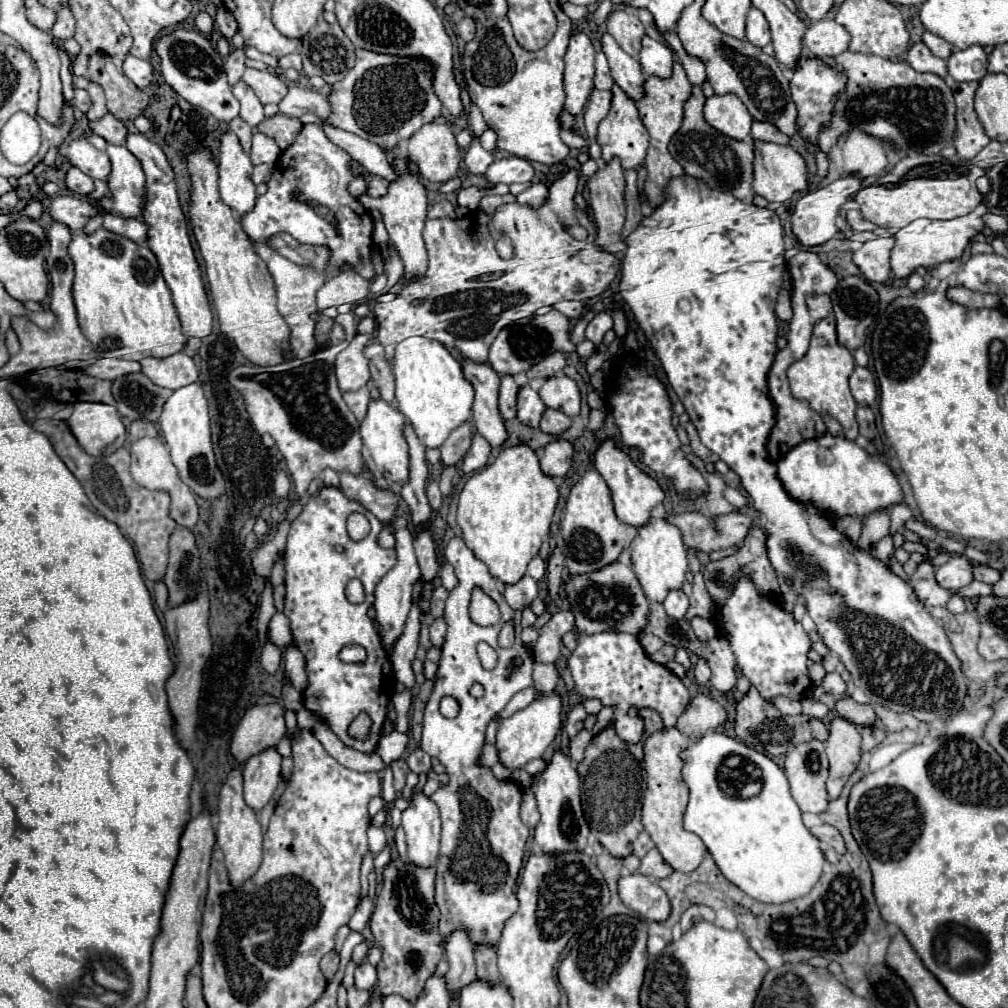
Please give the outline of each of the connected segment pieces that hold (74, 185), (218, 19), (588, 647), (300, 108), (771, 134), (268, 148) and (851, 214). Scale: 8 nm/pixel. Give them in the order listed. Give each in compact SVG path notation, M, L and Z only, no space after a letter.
M74 166L68 168L68 172L66 172L66 186L68 186L72 192L80 194L80 196L86 196L86 194L94 192L94 182L92 182L92 178L86 176L84 172L80 172L80 170L74 168Z
M224 6L218 8L215 16L215 24L218 26L220 34L222 34L226 40L230 40L230 38L236 34L236 30L238 30L238 24L236 24L234 16L232 16Z
M610 630L592 636L580 636L576 650L568 658L568 666L576 684L576 692L582 698L598 698L602 706L614 708L612 726L626 744L640 742L644 732L644 720L640 716L628 716L630 708L652 708L662 716L664 728L672 728L690 702L688 688L682 684L682 680L666 666L652 662L640 640L626 632Z
M292 84L288 88L288 94L280 100L278 108L282 114L294 116L294 118L300 118L302 114L306 114L306 110L316 114L318 118L326 118L330 114L328 98L322 92L314 88L306 90L304 86L298 86L298 84Z
M754 122L752 124L752 132L750 132L750 138L756 142L774 142L774 144L788 144L788 136L782 134L774 124L768 124L768 122Z
M254 134L252 150L250 150L252 164L276 164L280 154L282 154L282 150L272 138L268 138L264 134Z
M848 210L846 212L846 220L848 220L848 224L850 224L852 230L876 230L876 226L872 222L868 222L860 214L860 210Z

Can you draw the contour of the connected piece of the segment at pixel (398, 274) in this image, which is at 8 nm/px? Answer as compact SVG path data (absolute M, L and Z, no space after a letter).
M390 246L380 248L380 256L382 256L382 262L384 262L384 272L386 272L386 276L388 276L388 284L386 284L386 288L382 290L382 294L384 294L384 292L388 292L388 290L402 278L404 266L402 266L402 260L400 260L400 256L396 254L396 250L392 250Z

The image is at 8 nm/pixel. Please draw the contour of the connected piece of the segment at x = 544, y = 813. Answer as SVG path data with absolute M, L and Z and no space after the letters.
M560 750L554 752L546 770L536 778L534 794L540 810L540 822L534 828L534 844L542 854L558 854L558 852L582 852L586 848L586 836L590 832L582 804L580 804L580 776L574 770L574 764Z

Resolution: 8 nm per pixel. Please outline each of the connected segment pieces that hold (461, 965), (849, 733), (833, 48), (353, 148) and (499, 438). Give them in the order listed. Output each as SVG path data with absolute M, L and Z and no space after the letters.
M456 930L448 944L446 944L446 960L450 964L444 980L446 990L452 998L460 994L460 990L476 980L476 966L474 966L474 944L470 942L468 934Z
M836 718L830 724L830 738L826 740L826 752L830 760L828 776L828 794L836 800L860 762L860 732L858 728L844 720Z
M832 18L814 22L804 34L804 46L816 58L824 58L824 56L834 58L844 50L848 50L848 44L850 44L850 34Z
M324 126L324 132L326 136L338 144L340 148L344 148L356 162L360 162L370 174L376 174L376 176L382 176L384 180L388 182L394 182L398 176L396 172L392 170L390 162L386 160L386 154L380 146L368 142L368 140L362 140L360 136L356 134L350 134L350 132L344 132L344 130L338 130L334 126Z
M466 360L462 366L464 376L472 382L476 390L474 398L474 426L480 436L484 436L494 448L502 446L508 440L504 420L498 412L498 386L500 376L492 370L490 364L476 364Z

